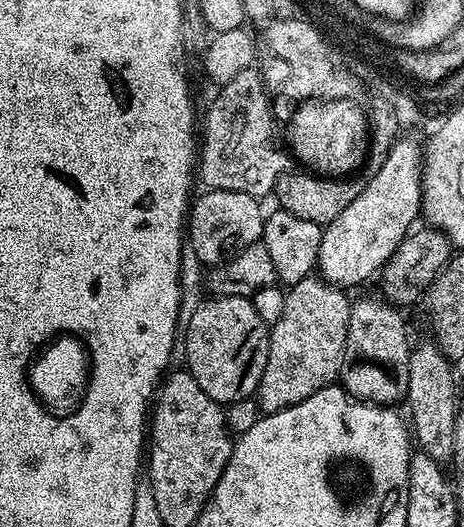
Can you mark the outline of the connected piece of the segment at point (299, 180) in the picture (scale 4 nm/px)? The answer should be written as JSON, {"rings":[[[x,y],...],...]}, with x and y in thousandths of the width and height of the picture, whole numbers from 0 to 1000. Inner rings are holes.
{"rings":[[[819,199],[806,211],[800,209],[793,228],[795,292],[778,319],[776,334],[780,334],[776,338],[754,336],[739,343],[735,338],[679,336],[668,328],[655,328],[659,332],[619,328],[601,340],[588,361],[588,368],[599,370],[597,391],[638,412],[655,412],[655,419],[696,427],[713,423],[724,412],[733,412],[733,404],[741,404],[741,397],[750,397],[750,389],[759,389],[759,381],[767,381],[767,374],[776,374],[784,351],[793,343],[802,343],[802,336],[810,336],[810,328],[819,328],[828,306],[836,306],[836,290],[862,262],[849,216],[834,201]]]}

